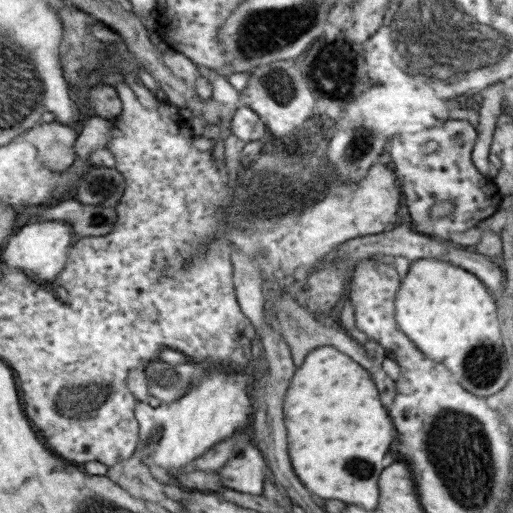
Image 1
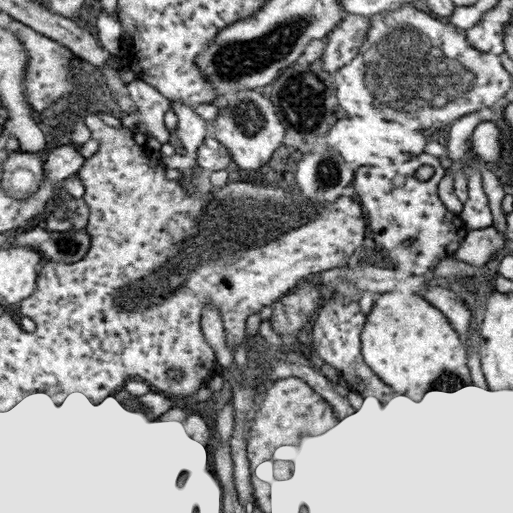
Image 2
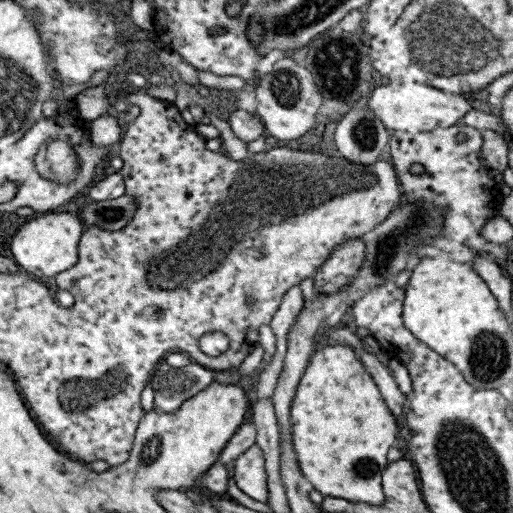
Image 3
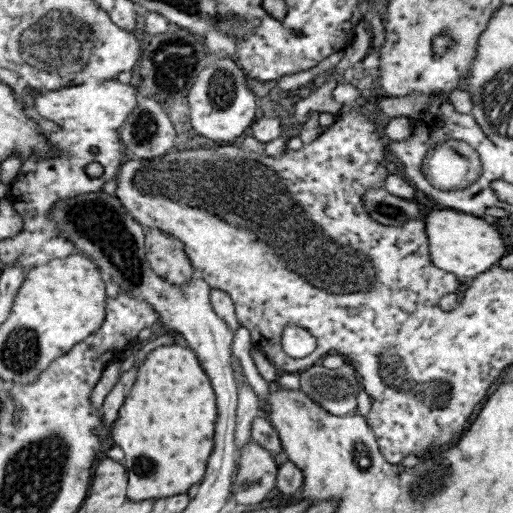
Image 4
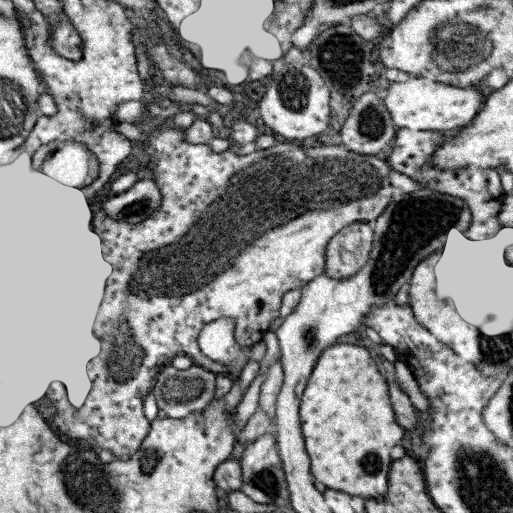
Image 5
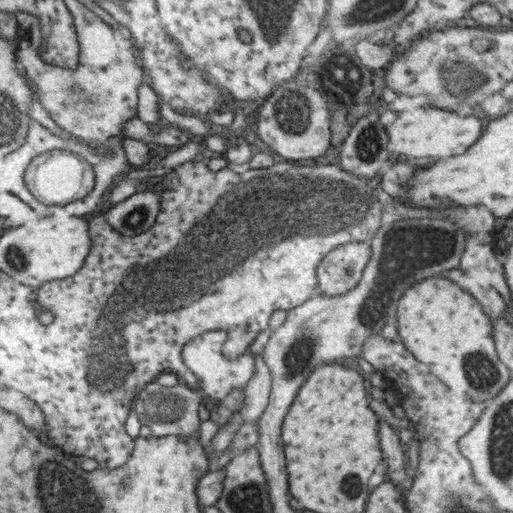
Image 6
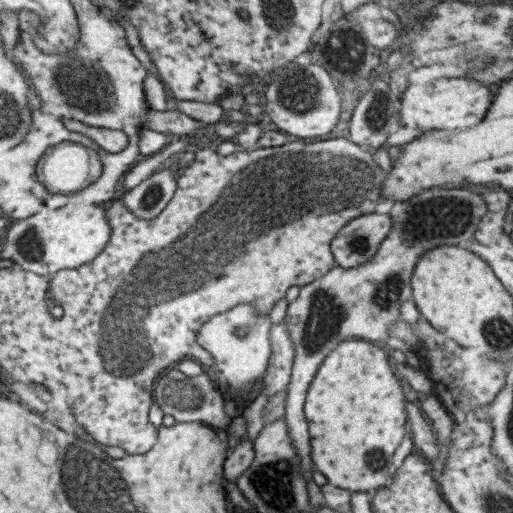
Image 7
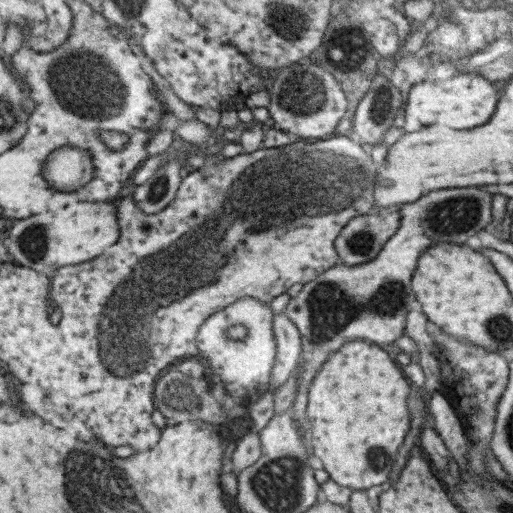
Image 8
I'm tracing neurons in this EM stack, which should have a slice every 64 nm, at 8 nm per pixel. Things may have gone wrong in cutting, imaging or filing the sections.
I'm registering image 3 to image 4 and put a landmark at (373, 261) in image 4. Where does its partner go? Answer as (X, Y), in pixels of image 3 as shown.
(139, 261)

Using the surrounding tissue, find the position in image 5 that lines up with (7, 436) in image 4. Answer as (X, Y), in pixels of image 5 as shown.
(505, 436)

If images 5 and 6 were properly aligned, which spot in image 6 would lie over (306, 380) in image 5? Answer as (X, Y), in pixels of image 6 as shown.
(288, 402)

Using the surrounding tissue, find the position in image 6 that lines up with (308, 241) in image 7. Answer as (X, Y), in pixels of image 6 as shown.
(296, 263)

